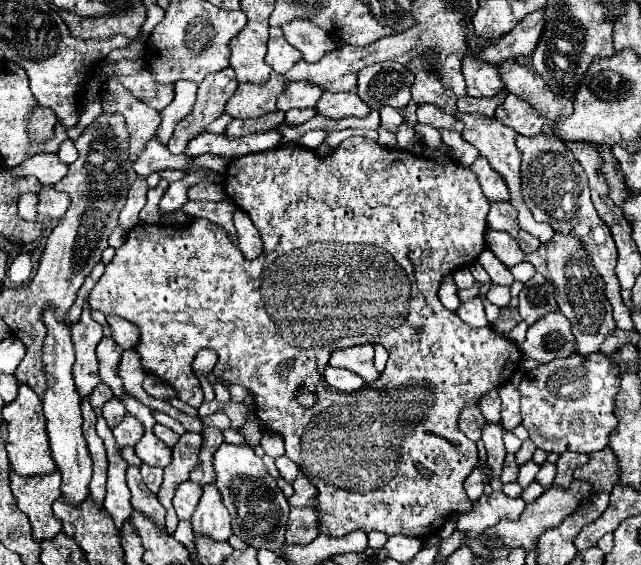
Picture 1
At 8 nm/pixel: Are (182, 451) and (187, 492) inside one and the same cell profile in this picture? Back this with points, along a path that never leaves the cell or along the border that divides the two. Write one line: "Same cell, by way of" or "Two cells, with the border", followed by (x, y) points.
Two cells, with the border (180, 521), (177, 518), (177, 515), (175, 514), (173, 498), (175, 497), (175, 492), (177, 491), (179, 484), (182, 484), (183, 482), (190, 480)

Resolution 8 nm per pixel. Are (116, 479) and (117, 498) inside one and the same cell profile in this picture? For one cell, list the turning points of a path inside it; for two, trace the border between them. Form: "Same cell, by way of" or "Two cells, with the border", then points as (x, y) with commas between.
Same cell, by way of (118, 489)

